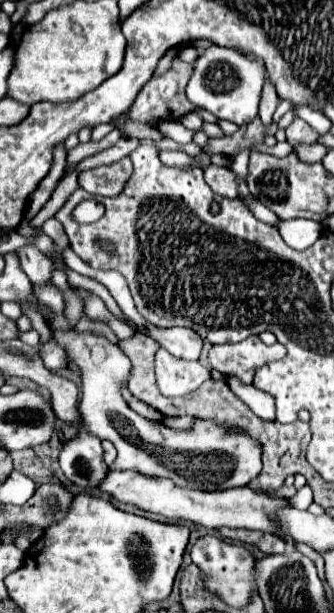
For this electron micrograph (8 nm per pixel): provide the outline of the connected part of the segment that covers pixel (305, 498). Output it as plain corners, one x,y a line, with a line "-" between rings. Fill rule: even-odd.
299,488
293,498
287,498
287,504
291,504
291,506
297,508
297,510
307,510
311,502
313,502
311,488

